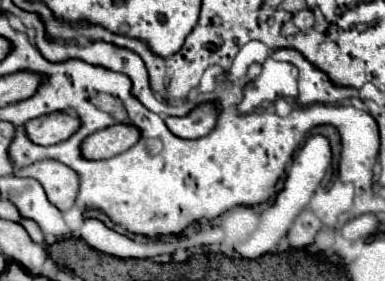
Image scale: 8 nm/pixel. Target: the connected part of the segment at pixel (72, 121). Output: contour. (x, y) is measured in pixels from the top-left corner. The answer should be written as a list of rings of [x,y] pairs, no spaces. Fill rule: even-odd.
[[[51,113],[25,123],[25,133],[35,145],[55,145],[69,139],[77,131],[77,117],[73,113]]]

